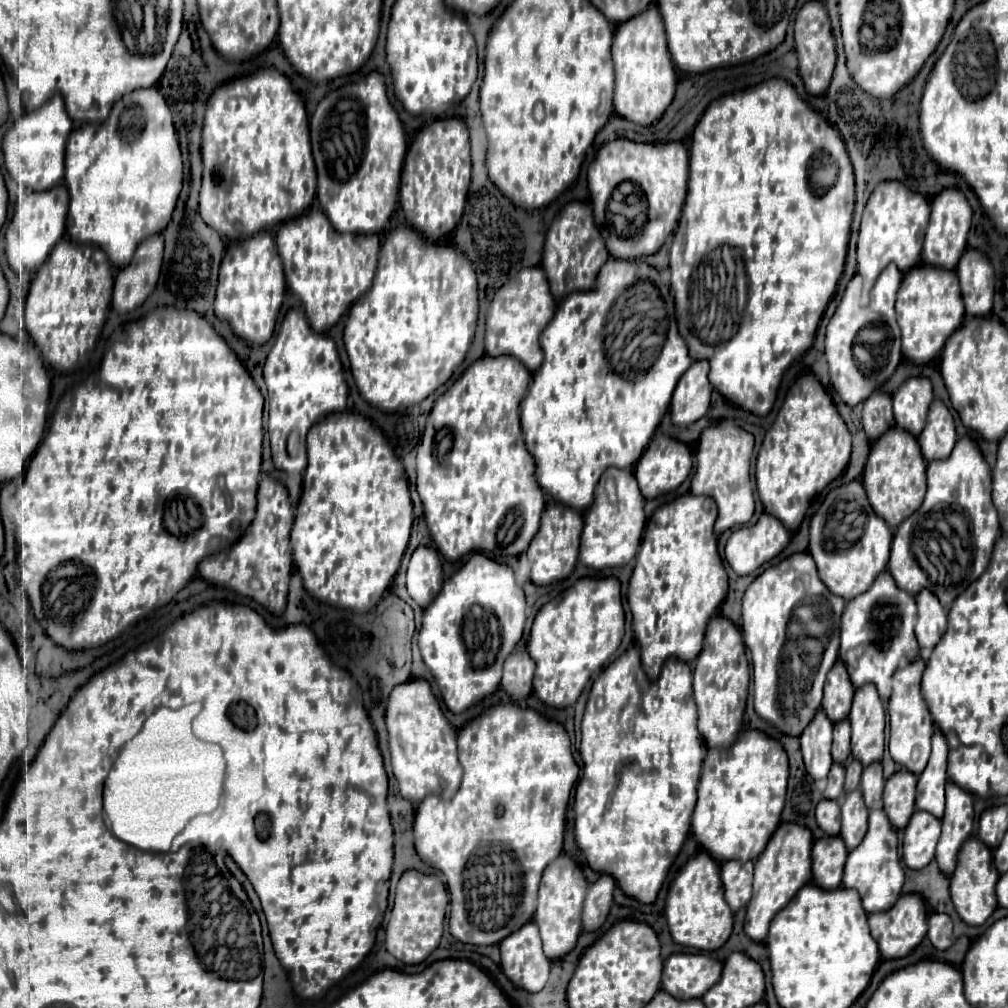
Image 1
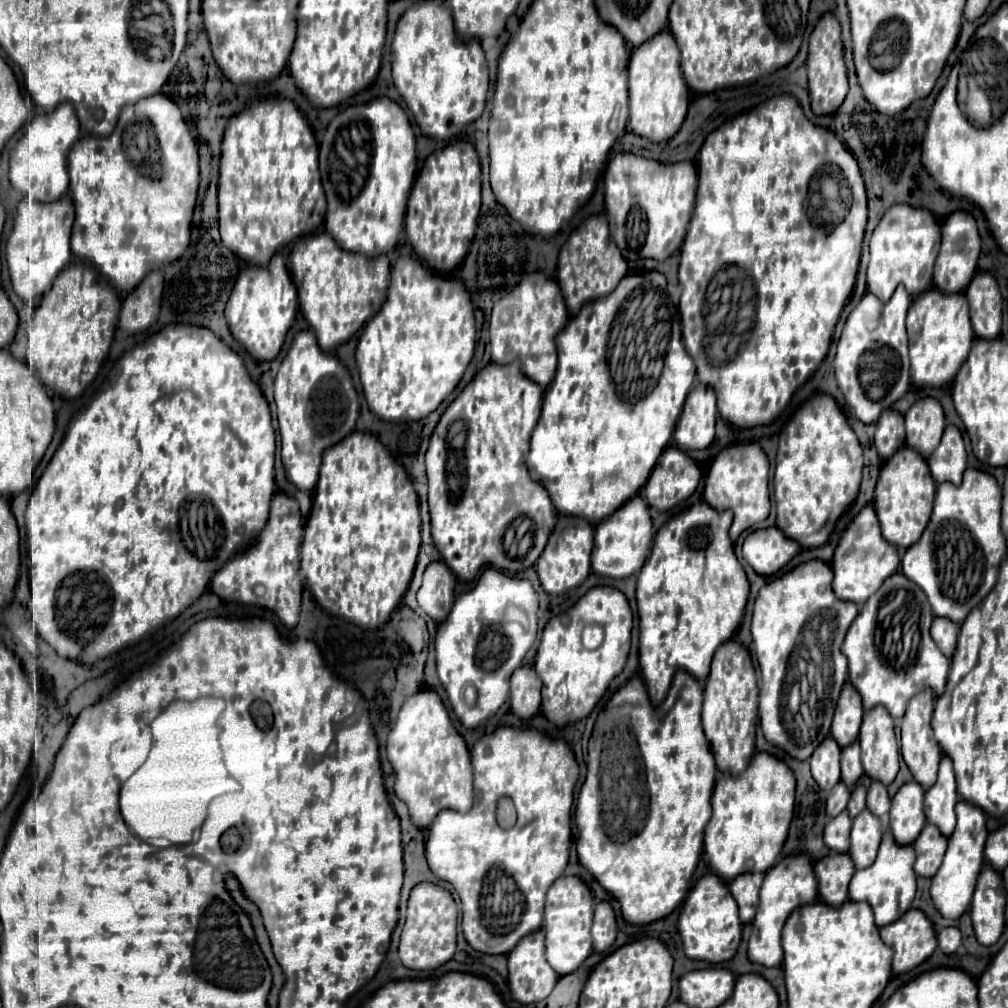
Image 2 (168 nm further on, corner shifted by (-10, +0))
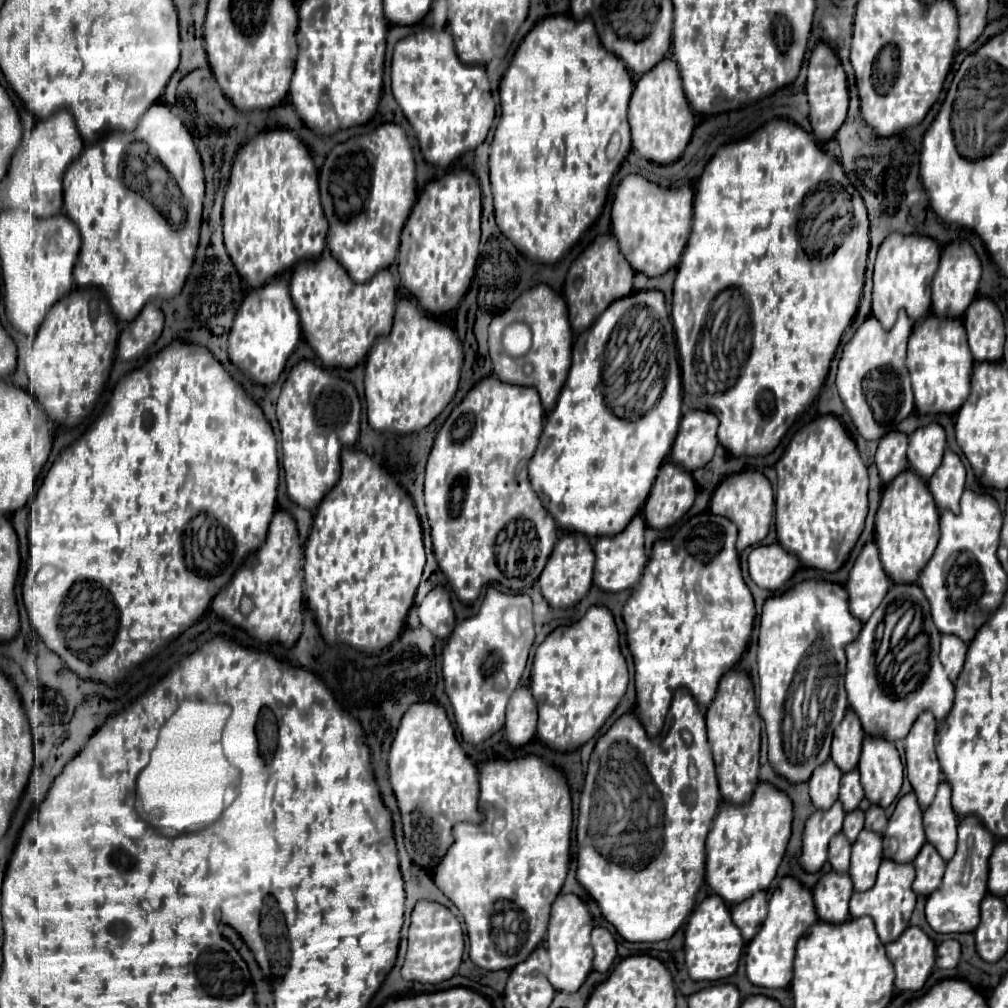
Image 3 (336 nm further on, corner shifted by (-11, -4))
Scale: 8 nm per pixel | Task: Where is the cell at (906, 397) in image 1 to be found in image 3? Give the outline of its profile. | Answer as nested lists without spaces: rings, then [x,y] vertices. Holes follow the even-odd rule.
[[[938,422],[922,426],[910,434],[908,444],[908,466],[928,480],[942,462],[946,448],[946,432]]]

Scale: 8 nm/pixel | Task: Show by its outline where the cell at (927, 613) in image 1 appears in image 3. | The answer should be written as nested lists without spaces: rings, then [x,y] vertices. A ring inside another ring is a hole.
[[[942,634],[940,640],[940,662],[944,664],[950,680],[958,678],[958,670],[962,670],[962,662],[966,658],[966,644],[952,634]]]

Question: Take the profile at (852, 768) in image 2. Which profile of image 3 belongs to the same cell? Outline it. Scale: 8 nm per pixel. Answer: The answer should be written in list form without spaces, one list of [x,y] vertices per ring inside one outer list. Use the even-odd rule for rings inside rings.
[[[850,770],[842,776],[842,786],[840,786],[840,802],[844,804],[844,810],[856,810],[860,800],[864,798],[864,790],[860,784],[860,772]]]

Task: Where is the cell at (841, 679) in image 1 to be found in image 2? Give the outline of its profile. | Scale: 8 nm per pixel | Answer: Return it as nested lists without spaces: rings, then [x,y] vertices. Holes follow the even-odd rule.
[[[847,682],[843,686],[841,698],[837,702],[835,716],[833,716],[833,726],[831,726],[831,736],[841,748],[845,748],[845,746],[849,746],[849,742],[857,740],[859,728],[861,728],[861,718],[863,718],[861,696]]]

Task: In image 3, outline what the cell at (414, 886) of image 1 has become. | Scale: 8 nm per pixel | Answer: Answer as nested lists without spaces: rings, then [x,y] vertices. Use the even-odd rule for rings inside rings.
[[[420,900],[412,910],[408,928],[408,952],[402,966],[402,978],[422,984],[438,984],[456,974],[464,952],[464,936],[458,918],[442,904]]]

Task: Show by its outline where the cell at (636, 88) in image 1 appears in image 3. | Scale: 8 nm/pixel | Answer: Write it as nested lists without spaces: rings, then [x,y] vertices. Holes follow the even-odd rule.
[[[664,58],[662,62],[658,62],[658,66],[654,66],[636,80],[630,98],[628,120],[632,128],[632,148],[642,158],[648,158],[658,164],[670,164],[682,156],[692,136],[696,118],[694,112],[690,110],[690,104],[686,102],[676,62]]]

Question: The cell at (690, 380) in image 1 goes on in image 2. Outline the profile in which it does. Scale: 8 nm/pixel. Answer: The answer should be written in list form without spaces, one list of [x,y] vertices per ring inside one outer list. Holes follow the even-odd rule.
[[[697,386],[687,396],[673,440],[683,452],[703,450],[715,438],[715,422],[717,422],[715,392],[709,386]]]

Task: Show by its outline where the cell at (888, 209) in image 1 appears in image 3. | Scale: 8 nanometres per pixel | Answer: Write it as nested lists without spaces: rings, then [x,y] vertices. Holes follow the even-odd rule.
[[[888,234],[882,246],[878,248],[874,264],[874,290],[872,290],[872,314],[890,330],[896,322],[898,310],[904,308],[908,316],[916,322],[930,312],[930,282],[938,268],[940,244],[922,234]]]

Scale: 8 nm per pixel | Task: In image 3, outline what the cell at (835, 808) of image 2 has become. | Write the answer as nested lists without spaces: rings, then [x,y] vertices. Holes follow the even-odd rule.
[[[834,802],[828,810],[816,810],[804,828],[804,846],[802,846],[802,866],[808,872],[818,872],[828,856],[828,842],[834,834],[842,830],[844,820],[844,806],[842,802]]]

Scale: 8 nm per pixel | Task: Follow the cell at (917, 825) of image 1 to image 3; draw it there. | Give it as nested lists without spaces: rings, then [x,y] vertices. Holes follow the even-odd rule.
[[[926,842],[918,852],[914,866],[916,866],[916,880],[912,884],[914,892],[924,896],[932,894],[942,882],[944,868],[946,868],[944,858],[938,854],[938,850],[930,842]]]

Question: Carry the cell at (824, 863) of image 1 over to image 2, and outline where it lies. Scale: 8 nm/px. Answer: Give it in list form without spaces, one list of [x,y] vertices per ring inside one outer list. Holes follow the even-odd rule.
[[[849,854],[827,856],[815,866],[815,876],[819,882],[819,898],[827,906],[841,906],[847,902],[847,886],[855,874],[853,860]]]

